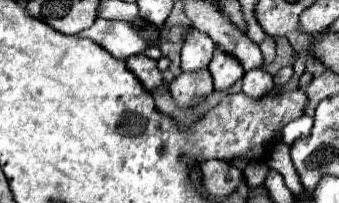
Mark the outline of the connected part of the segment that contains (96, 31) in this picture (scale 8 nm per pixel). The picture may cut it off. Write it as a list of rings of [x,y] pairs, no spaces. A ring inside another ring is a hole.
[[[96,19],[92,27],[88,27],[86,31],[80,31],[80,37],[92,39],[116,59],[126,59],[146,49],[146,41],[124,21]]]

